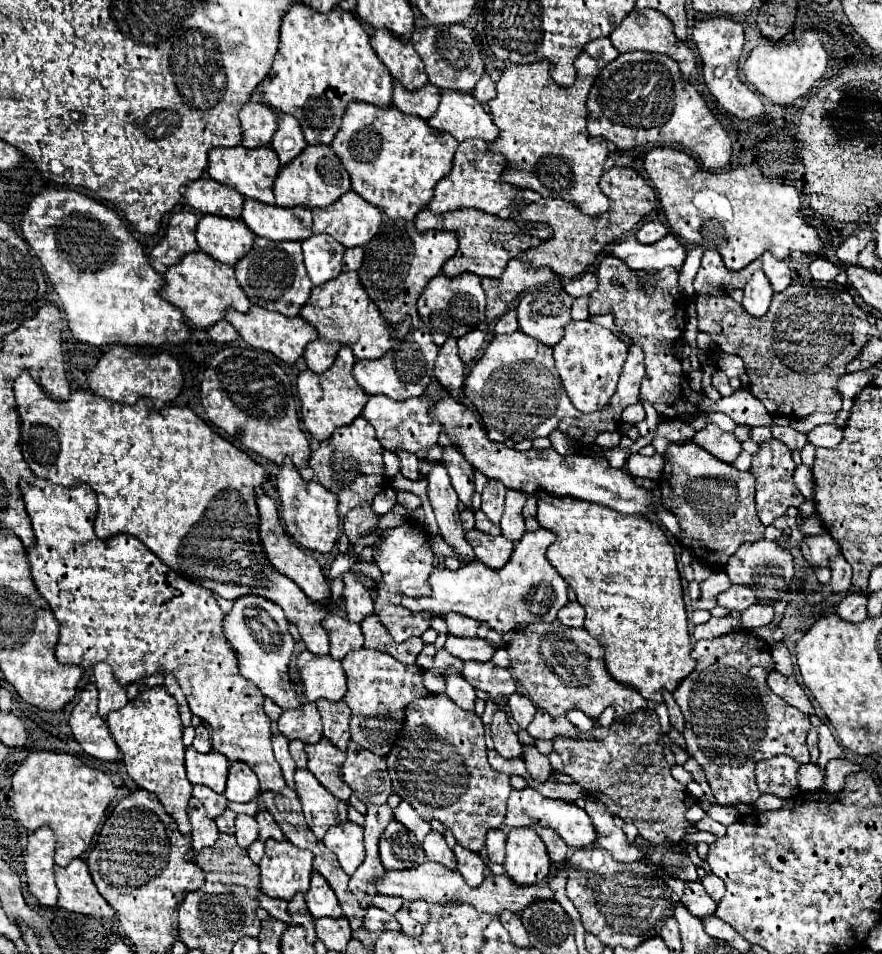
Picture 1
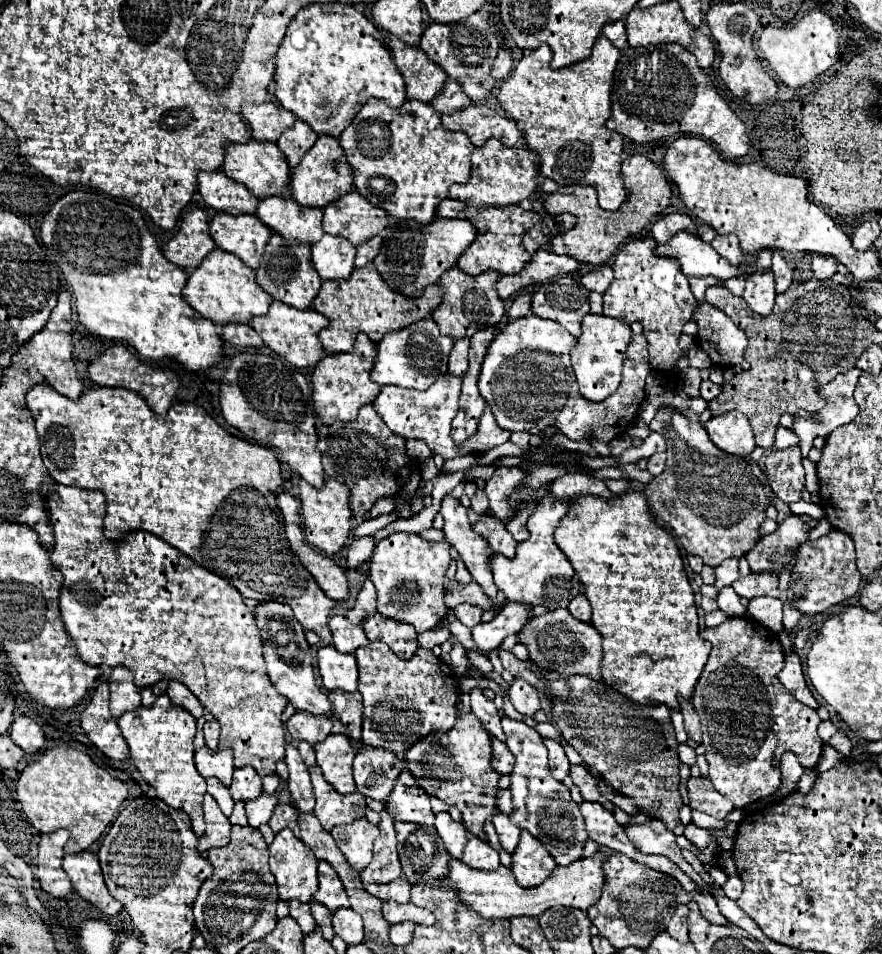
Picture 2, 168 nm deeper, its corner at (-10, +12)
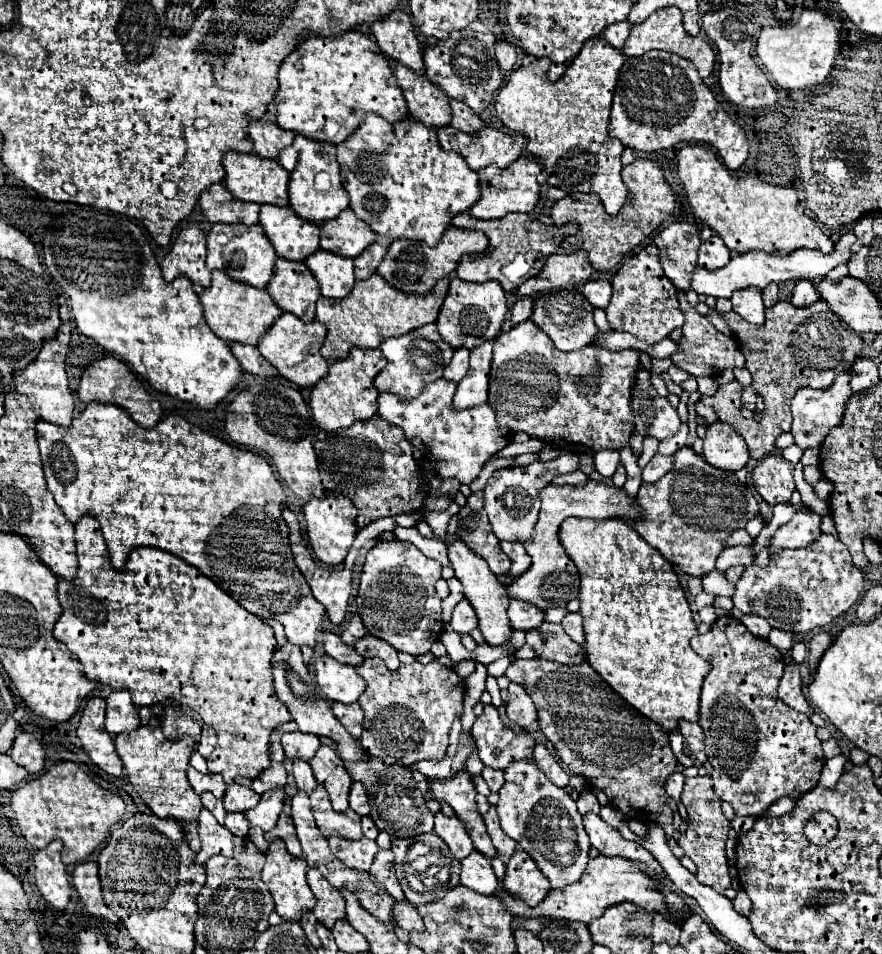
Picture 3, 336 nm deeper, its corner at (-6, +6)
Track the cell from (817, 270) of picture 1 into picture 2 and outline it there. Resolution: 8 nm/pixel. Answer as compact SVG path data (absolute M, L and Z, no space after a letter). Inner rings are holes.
M813 255L811 271L813 271L815 279L825 281L825 279L831 279L837 273L837 263L833 261L833 257L817 257L817 255Z

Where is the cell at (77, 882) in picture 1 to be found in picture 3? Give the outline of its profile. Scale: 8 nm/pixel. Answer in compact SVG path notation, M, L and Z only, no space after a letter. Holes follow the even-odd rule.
M79 863L75 865L73 871L73 887L77 889L81 901L85 903L87 911L93 917L103 917L111 923L117 923L117 915L105 905L103 895L101 895L101 883L99 883L99 875L97 875L97 863Z

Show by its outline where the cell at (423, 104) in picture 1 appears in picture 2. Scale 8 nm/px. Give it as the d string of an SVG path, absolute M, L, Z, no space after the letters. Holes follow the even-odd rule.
M447 81L443 93L439 93L439 97L435 97L435 101L431 101L431 105L439 111L439 113L457 113L465 107L469 107L473 101L465 95L465 91L461 89L461 85L457 85L455 81Z

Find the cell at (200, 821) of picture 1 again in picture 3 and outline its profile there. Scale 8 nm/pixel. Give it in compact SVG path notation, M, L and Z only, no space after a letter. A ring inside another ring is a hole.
M203 807L197 823L201 837L201 851L197 853L195 863L203 865L213 855L225 855L225 857L233 855L233 835L221 823L217 823L211 811Z

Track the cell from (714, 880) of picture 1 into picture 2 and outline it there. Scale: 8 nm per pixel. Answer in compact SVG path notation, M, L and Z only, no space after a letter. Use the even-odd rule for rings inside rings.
M731 875L731 877L727 879L727 883L723 885L723 891L725 891L725 895L727 895L729 899L737 901L737 899L741 897L741 893L743 893L743 881L741 881L741 877L739 877L739 875Z

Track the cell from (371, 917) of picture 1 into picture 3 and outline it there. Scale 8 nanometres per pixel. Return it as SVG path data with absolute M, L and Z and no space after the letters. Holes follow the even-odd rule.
M405 901L395 903L393 915L395 915L395 925L405 929L405 931L413 931L413 929L423 931L423 927L425 927L421 915L417 913L415 905L411 905L411 903L405 903Z

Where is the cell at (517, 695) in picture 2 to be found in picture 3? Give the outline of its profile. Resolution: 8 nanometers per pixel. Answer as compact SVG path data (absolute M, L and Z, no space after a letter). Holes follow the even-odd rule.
M519 683L509 685L507 697L507 717L519 727L529 727L537 719L537 709L529 693Z

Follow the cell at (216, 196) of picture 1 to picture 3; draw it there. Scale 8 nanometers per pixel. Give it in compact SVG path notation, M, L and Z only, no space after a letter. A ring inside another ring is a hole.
M213 183L201 193L201 209L211 223L253 225L259 219L259 205L235 199L223 183Z

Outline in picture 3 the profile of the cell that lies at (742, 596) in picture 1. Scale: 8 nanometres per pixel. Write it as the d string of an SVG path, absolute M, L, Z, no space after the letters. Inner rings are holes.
M821 535L809 547L777 550L775 558L770 559L770 564L772 565L769 565L769 569L759 569L754 564L745 567L741 579L735 585L735 593L731 599L737 609L741 609L743 613L755 613L765 617L775 629L803 633L827 625L837 615L845 613L855 601L859 601L863 593L863 573L853 565L851 553L847 551L845 543L839 541L835 535Z

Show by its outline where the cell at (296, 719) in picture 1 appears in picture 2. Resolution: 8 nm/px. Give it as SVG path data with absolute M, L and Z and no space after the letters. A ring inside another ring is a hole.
M295 713L287 721L287 731L295 741L307 741L315 745L331 733L331 717L311 717L309 713Z

